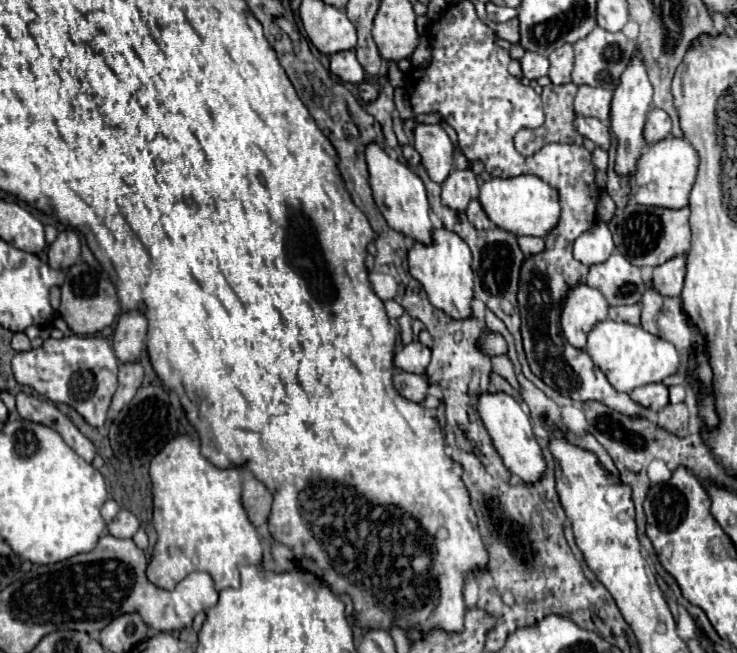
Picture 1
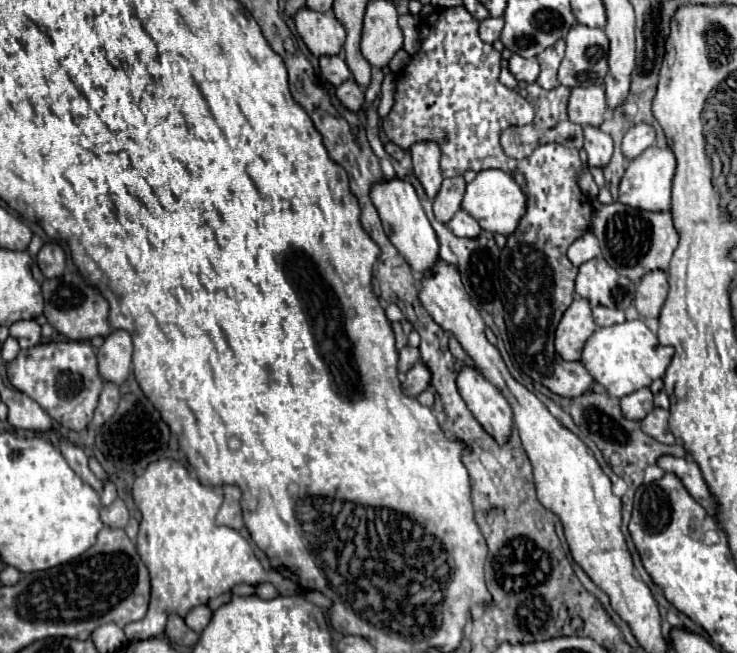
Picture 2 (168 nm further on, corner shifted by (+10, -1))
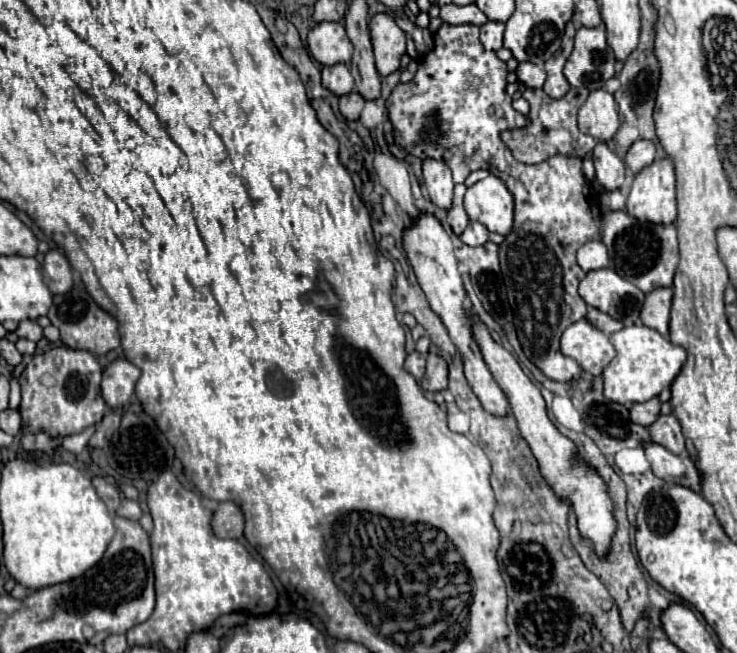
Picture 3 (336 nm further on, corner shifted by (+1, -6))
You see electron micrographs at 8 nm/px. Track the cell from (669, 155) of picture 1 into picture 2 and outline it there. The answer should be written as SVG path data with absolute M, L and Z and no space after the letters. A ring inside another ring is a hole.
M648 147L644 149L636 159L630 161L622 181L620 181L620 197L624 205L636 207L636 209L646 209L646 211L670 211L672 201L672 179L676 173L676 157L670 147Z

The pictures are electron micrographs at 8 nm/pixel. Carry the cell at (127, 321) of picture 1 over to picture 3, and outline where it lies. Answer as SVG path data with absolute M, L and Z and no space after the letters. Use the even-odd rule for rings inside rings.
M123 356L105 368L101 380L101 396L111 410L119 410L129 402L139 374L139 368L127 362Z

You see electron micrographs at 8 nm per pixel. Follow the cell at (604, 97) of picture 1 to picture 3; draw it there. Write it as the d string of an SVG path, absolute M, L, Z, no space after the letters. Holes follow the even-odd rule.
M595 90L579 110L579 130L597 142L609 142L621 125L613 94Z

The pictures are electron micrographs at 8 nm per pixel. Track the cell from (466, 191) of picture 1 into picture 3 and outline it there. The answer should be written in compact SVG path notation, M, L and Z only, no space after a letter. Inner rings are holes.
M455 184L455 196L453 196L453 208L447 212L447 222L451 226L451 230L461 236L463 230L467 228L469 224L469 216L463 208L463 194L465 194L467 186L465 184Z

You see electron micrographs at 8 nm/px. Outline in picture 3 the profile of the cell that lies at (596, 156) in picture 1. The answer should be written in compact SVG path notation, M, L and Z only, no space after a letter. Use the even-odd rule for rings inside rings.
M605 212L603 214L603 244L609 250L609 268L615 270L621 278L627 278L627 282L639 286L645 294L663 288L673 286L673 274L679 264L679 250L677 250L677 228L675 224L661 226L651 222L641 222L627 212Z

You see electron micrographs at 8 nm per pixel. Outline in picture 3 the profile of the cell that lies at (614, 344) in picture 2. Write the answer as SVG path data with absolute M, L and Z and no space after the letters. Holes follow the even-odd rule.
M625 326L623 330L611 334L609 340L617 350L617 356L603 370L605 398L611 402L635 404L659 396L661 390L671 386L687 360L687 352L681 346L671 344L657 330L651 330L647 326Z

